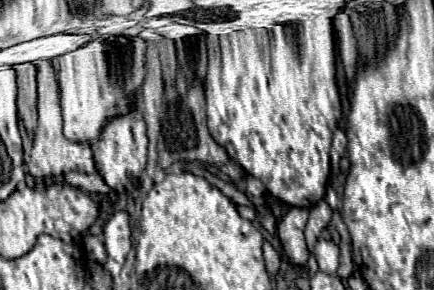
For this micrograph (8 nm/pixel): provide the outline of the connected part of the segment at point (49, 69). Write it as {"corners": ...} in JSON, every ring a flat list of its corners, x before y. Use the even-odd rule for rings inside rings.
{"corners":[[54,60,36,62,36,68,38,71,38,125,34,135,32,158,30,158,30,164,28,164,28,170,34,176,35,184,41,186,48,176,60,176,62,172,68,172,68,170,76,170,76,172,84,172,84,174,96,172,94,148,92,146,82,146,82,142,70,142,62,134,62,108,60,108,58,78,56,78]]}

